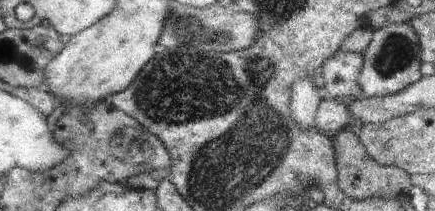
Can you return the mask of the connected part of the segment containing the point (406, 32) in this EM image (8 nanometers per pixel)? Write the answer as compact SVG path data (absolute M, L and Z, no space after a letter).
M386 23L373 30L372 40L363 53L364 67L358 78L365 97L390 96L419 81L419 40L418 33L407 23Z

